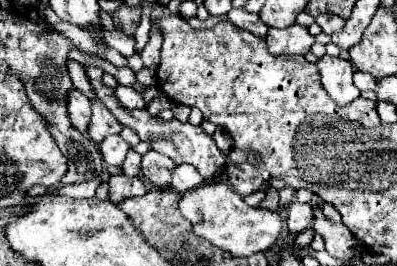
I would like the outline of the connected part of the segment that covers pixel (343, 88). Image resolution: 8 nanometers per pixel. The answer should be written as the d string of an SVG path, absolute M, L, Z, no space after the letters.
M324 56L318 60L322 86L338 106L346 106L360 96L360 90L352 82L352 64L344 58Z

